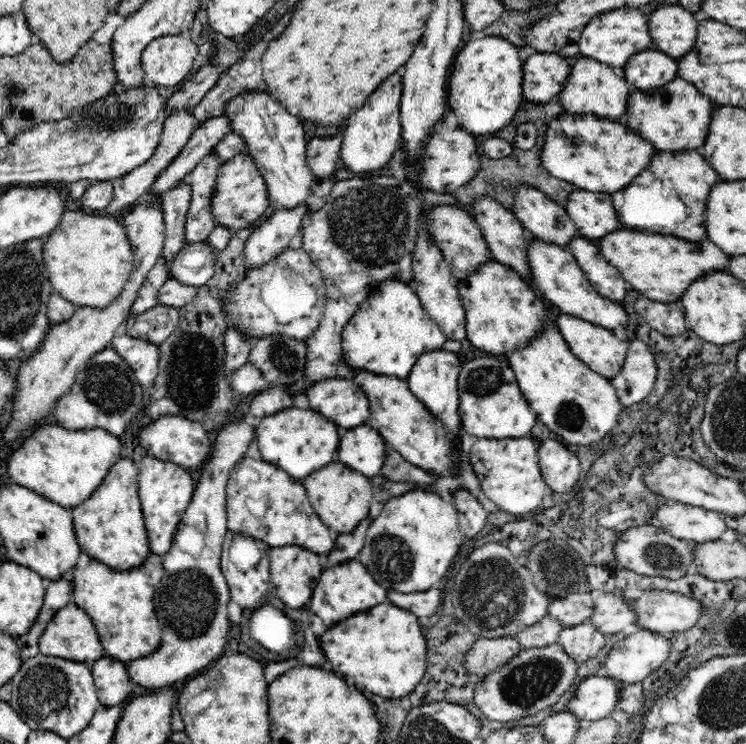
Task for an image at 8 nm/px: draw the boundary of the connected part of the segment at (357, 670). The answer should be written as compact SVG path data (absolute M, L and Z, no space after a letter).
M378 604L368 612L356 614L332 626L322 636L322 648L332 668L350 676L354 684L364 686L384 698L402 698L410 694L426 674L426 638L412 612L398 606Z

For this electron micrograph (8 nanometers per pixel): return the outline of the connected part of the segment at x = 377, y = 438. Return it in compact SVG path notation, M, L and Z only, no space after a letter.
M360 425L348 430L338 446L338 460L364 476L376 476L386 460L387 442L370 425Z

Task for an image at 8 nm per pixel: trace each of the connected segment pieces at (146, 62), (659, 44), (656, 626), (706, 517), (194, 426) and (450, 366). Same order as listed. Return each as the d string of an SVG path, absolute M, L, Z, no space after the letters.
M188 35L155 37L141 56L143 76L149 85L180 84L198 56L198 45Z
M662 6L647 18L647 28L650 28L656 48L678 59L694 45L699 19L682 6Z
M666 589L644 591L636 600L626 597L621 591L619 594L634 610L635 623L655 633L678 632L678 628L690 626L703 614L703 605L687 594Z
M678 501L660 506L654 512L653 522L668 534L693 544L718 540L728 530L721 512Z
M166 413L156 417L156 422L146 426L140 434L140 444L163 461L179 464L191 472L203 463L203 459L210 452L210 433L202 426L202 423L188 420L177 413Z
M442 349L422 354L418 358L413 370L407 376L409 389L420 399L431 416L440 420L450 434L462 434L462 421L459 408L458 376L461 368L461 361L454 352Z

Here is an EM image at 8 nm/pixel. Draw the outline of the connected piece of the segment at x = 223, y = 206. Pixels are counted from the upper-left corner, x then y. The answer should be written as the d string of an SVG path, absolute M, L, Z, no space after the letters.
M247 152L237 154L218 168L215 190L210 198L211 211L217 225L232 231L251 230L268 208L269 202L266 181L262 178L250 154Z

